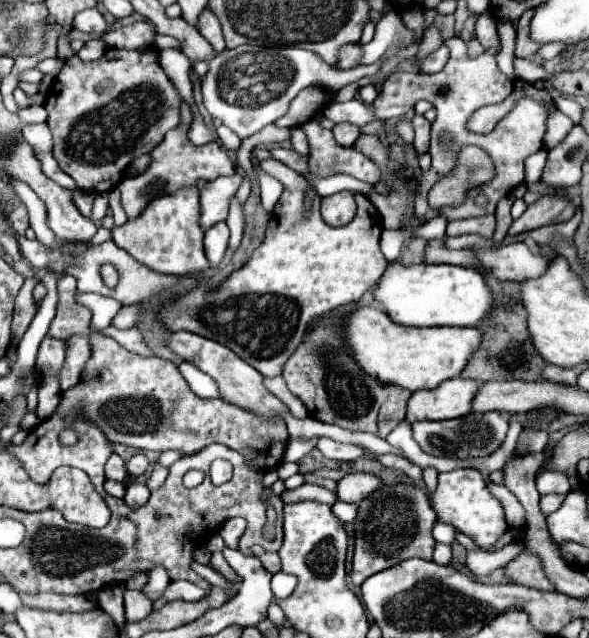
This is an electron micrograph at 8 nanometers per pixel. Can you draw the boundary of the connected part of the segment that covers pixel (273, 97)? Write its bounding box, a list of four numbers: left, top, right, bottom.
[201,45,401,139]

